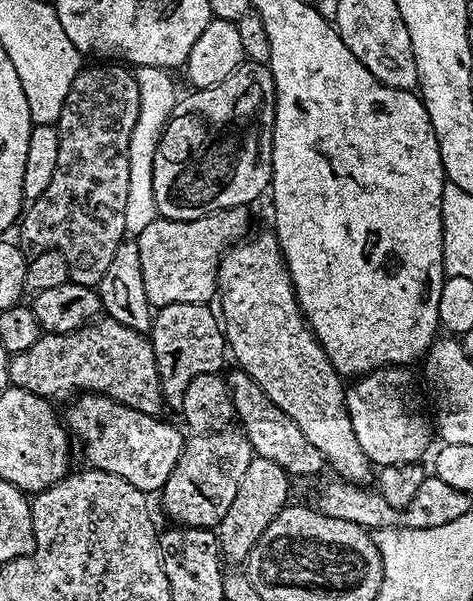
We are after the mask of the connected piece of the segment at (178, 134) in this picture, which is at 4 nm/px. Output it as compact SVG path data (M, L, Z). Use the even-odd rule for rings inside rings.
M242 62L235 71L223 82L210 88L198 88L190 91L190 96L182 95L178 99L169 121L165 124L163 134L159 138L159 146L155 150L155 166L151 170L151 190L155 190L155 206L157 214L163 220L194 220L210 216L213 212L220 212L222 208L243 208L252 205L252 200L257 200L261 195L270 191L273 182L273 123L275 122L275 82L268 64L254 64Z

